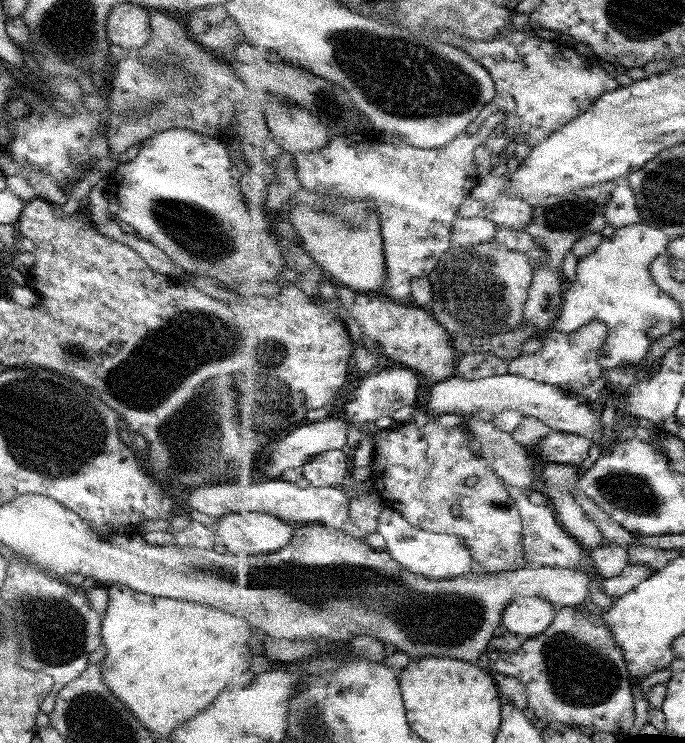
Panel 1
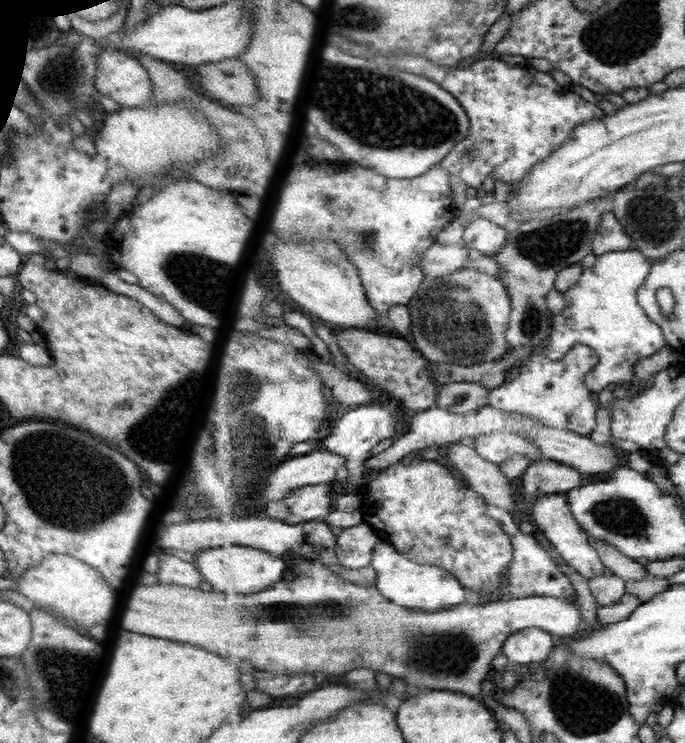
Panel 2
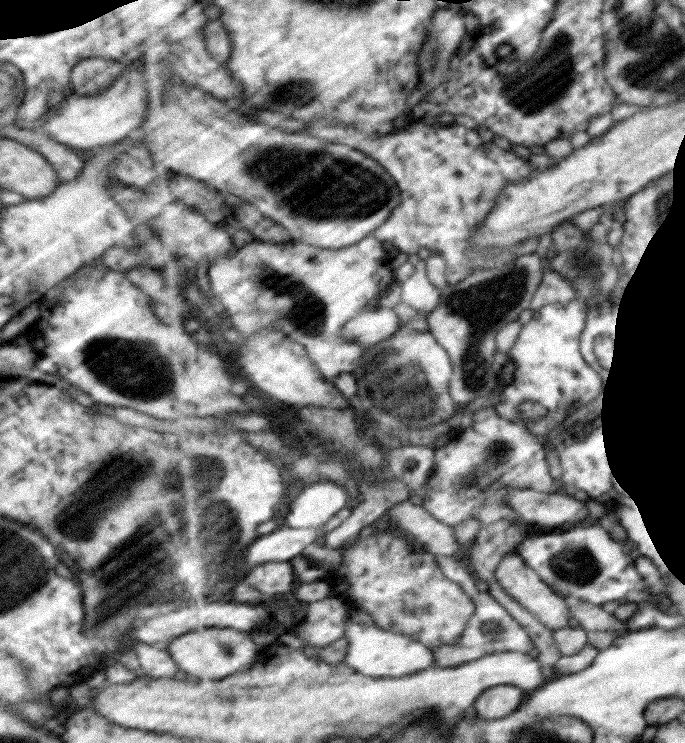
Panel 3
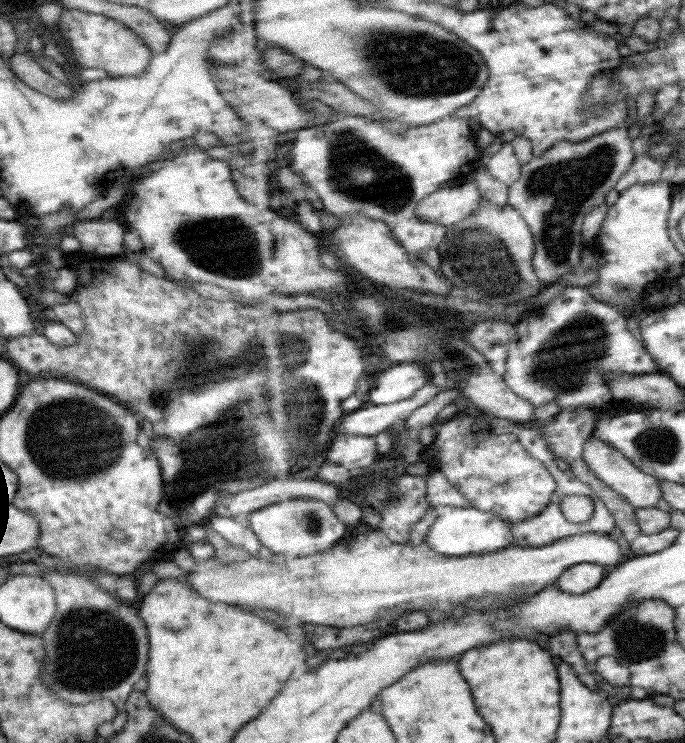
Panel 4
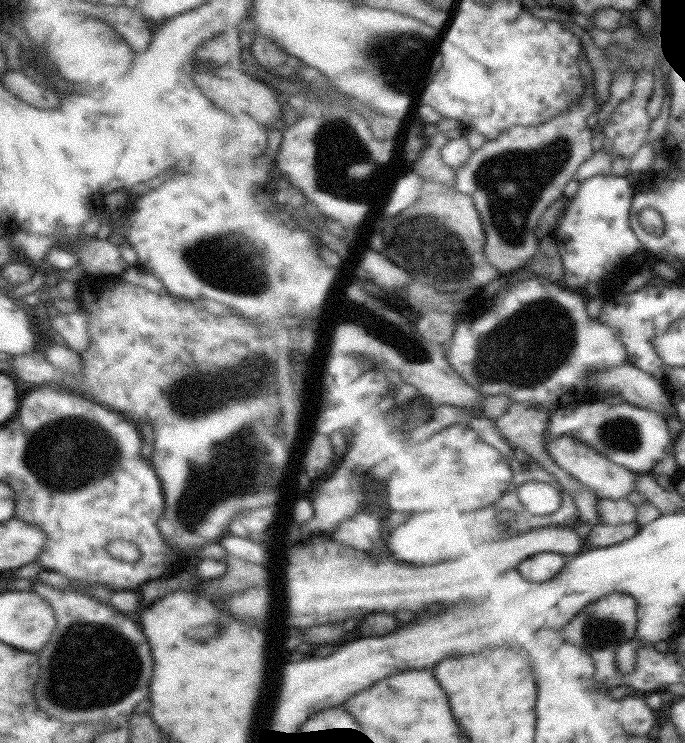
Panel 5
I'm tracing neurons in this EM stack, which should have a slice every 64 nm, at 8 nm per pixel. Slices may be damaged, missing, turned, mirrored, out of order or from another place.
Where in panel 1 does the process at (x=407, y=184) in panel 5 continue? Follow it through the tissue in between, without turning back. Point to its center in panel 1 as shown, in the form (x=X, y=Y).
(x=478, y=231)

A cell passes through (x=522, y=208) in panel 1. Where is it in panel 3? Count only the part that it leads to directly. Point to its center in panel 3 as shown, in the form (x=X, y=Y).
(x=419, y=293)

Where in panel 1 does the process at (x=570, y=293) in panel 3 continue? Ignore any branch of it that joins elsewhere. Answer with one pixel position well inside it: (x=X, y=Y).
(x=622, y=211)

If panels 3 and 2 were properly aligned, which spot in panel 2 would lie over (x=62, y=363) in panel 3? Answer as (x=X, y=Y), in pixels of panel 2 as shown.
(x=143, y=276)

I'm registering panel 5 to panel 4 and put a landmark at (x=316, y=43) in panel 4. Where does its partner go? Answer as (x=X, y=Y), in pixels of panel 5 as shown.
(x=302, y=42)

